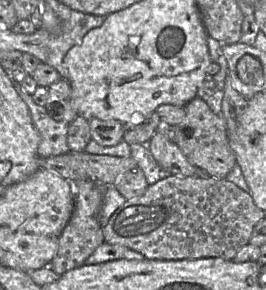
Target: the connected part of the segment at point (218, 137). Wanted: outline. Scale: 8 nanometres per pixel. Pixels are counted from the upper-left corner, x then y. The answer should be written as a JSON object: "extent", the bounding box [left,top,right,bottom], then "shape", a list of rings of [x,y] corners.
{"extent":[175,96,236,178],"shape":[[[199,96],[185,106],[185,116],[176,126],[175,143],[188,161],[208,176],[225,178],[236,164],[228,142],[226,122],[222,115],[216,115]]]}

